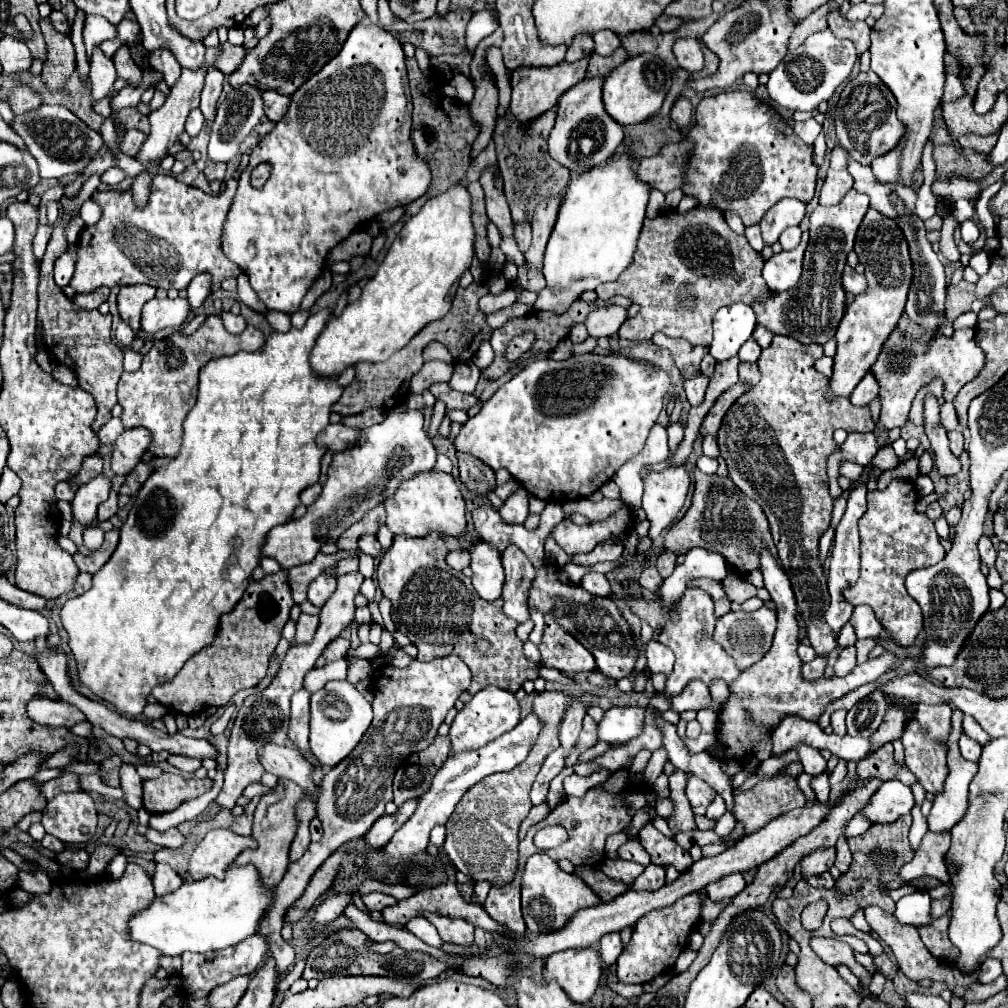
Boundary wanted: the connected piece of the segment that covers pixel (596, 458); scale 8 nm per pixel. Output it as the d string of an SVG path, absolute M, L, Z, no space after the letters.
M592 352L574 354L564 362L552 358L536 360L498 388L498 392L484 402L482 410L462 424L460 434L454 438L454 448L476 456L492 470L506 468L522 488L540 500L556 504L574 502L602 488L622 464L644 448L648 432L664 406L662 396L666 396L668 390L670 378L662 368L654 364L642 366L622 354L600 356Z

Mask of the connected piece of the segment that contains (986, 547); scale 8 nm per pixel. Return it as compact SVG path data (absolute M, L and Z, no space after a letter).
M982 536L982 538L980 538L980 542L978 542L978 550L980 550L980 560L982 560L982 564L986 564L986 566L994 566L996 550L994 550L994 546L992 546L990 538Z

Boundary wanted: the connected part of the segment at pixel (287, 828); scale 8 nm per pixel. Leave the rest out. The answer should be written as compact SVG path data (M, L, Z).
M282 780L282 786L284 786L282 800L270 800L270 792L268 792L262 796L262 800L254 812L252 838L258 842L258 846L254 850L244 850L238 856L238 860L234 862L234 864L252 864L254 868L258 868L260 880L264 880L264 884L268 884L268 888L274 888L282 880L282 876L288 868L288 850L290 850L290 844L292 844L296 828L298 828L298 822L294 818L294 808L296 808L296 802L304 794L304 792L300 792L300 786L292 780Z

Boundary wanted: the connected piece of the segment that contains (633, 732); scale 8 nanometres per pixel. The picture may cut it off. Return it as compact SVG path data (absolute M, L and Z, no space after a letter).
M612 706L604 712L604 718L598 722L598 740L628 742L640 736L644 730L644 710L638 706Z

